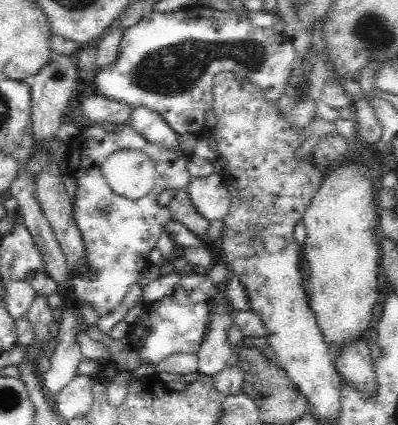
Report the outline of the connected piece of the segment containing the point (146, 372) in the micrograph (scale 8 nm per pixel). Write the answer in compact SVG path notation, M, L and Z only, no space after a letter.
M185 352L185 354L177 354L177 356L169 356L159 364L149 364L149 366L141 366L139 370L133 372L123 372L119 374L107 388L107 402L117 408L127 400L127 382L131 378L143 378L143 380L155 380L157 374L161 372L173 372L173 374L189 374L189 372L197 372L199 370L199 354L197 352Z

